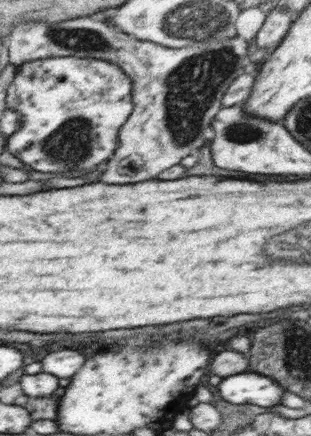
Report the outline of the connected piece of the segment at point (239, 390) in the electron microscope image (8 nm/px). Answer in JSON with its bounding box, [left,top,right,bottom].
[217,371,285,408]

